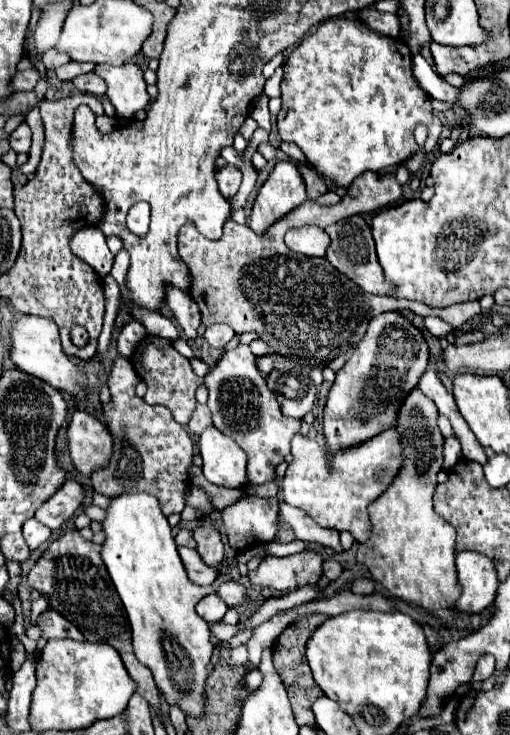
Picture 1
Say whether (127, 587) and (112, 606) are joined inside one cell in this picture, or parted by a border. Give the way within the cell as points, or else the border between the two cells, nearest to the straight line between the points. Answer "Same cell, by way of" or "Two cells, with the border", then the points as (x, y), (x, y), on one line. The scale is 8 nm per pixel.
Two cells, with the border (102, 546), (102, 559), (106, 564), (109, 576), (115, 585), (128, 616), (136, 659), (146, 665), (146, 667), (149, 667), (153, 675)

